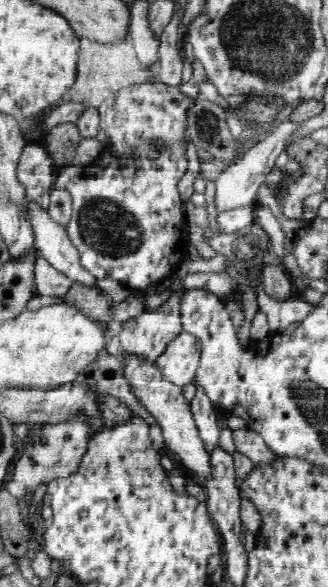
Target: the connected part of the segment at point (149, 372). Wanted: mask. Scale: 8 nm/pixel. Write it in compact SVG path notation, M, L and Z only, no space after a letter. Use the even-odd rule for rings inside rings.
M139 359L123 361L126 366L126 378L130 380L132 390L138 396L138 400L148 408L150 414L156 417L156 422L162 429L166 447L182 459L183 466L194 472L194 480L204 486L213 477L211 451L200 436L200 430L191 412L191 405L182 395L181 388L166 381L159 369L155 367L155 363L147 363Z

